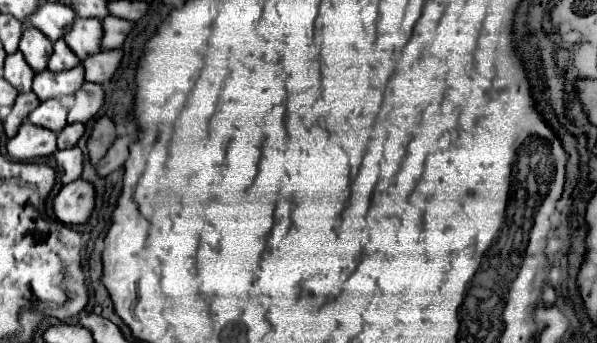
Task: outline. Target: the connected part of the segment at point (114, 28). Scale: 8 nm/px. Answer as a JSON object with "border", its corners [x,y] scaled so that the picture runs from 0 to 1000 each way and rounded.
{"border":[[[178,47],[171,58],[174,70],[174,111],[171,111],[171,140],[201,140],[211,117],[211,105],[221,93],[224,70],[194,47]]]}

